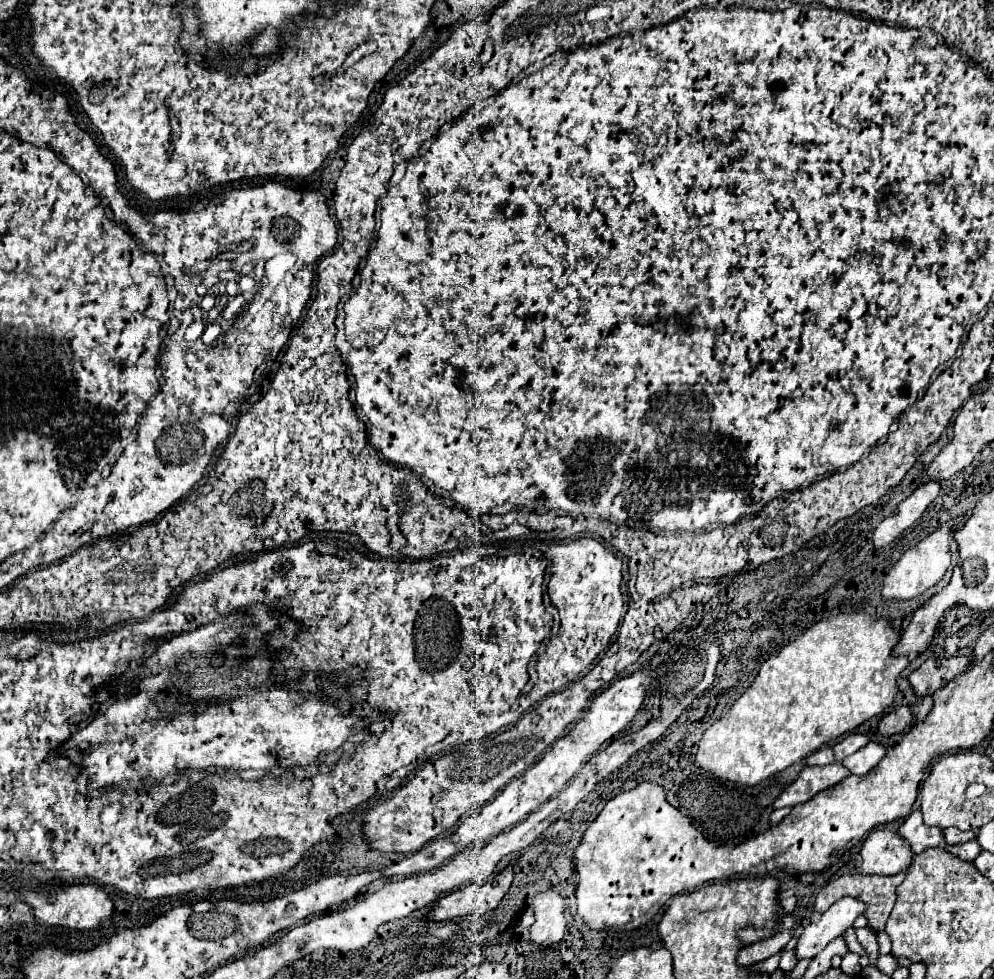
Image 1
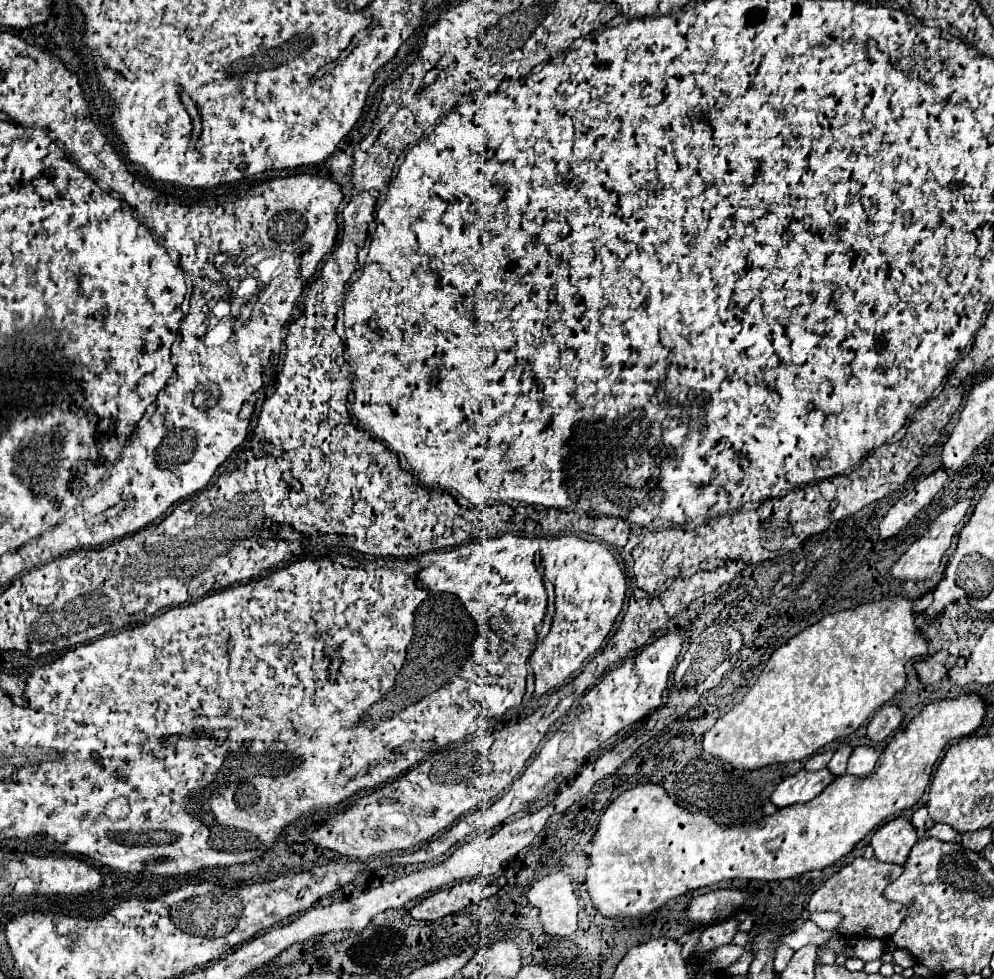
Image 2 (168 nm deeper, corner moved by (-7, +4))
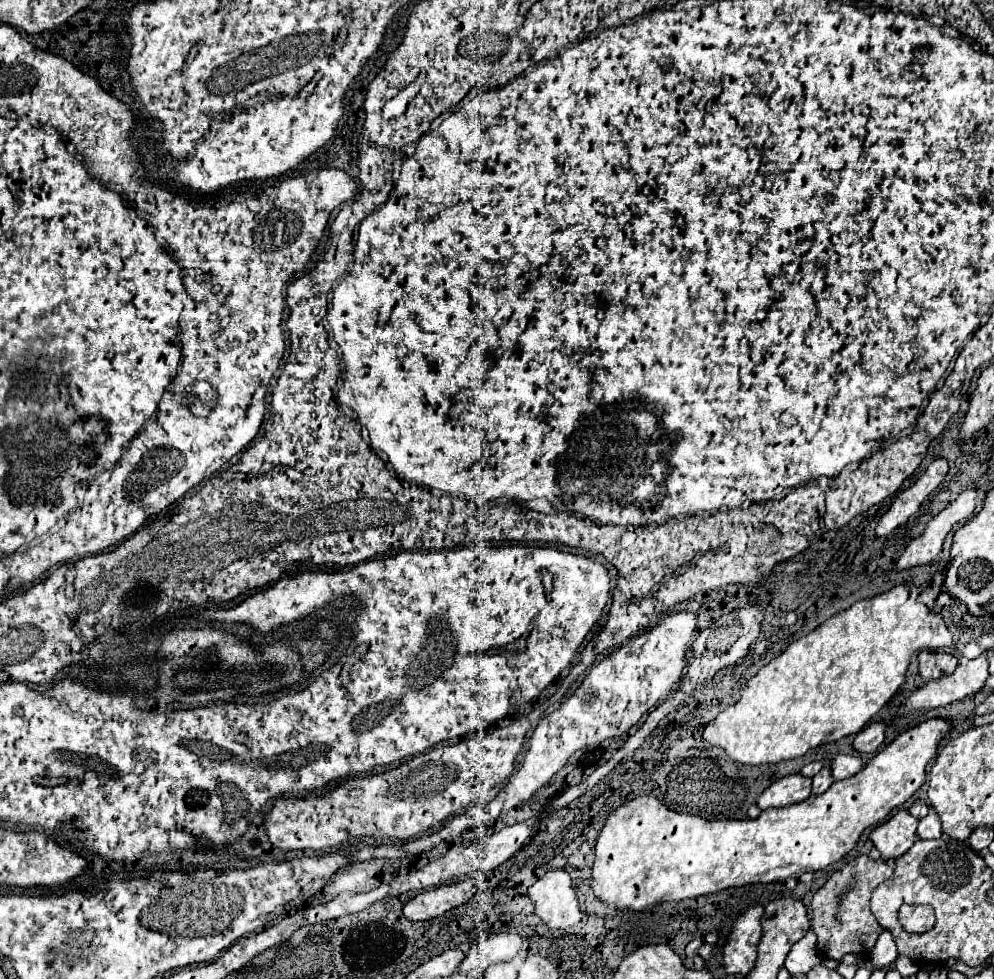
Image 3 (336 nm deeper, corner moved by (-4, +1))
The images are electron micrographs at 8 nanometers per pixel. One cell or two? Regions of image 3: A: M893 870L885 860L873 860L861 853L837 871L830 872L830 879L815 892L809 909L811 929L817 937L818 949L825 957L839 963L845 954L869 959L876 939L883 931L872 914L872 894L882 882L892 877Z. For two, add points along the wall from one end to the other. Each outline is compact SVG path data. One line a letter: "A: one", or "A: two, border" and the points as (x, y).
A: one

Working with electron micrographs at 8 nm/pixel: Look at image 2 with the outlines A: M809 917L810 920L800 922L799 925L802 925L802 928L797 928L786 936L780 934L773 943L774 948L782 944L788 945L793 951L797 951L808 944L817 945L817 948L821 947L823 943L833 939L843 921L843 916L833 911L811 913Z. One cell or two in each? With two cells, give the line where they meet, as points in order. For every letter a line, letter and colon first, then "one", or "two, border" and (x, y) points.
A: two, border (810, 920), (821, 928), (836, 931)

